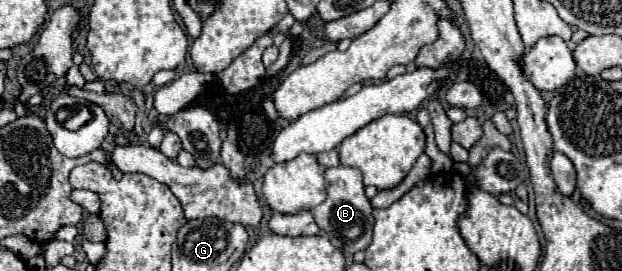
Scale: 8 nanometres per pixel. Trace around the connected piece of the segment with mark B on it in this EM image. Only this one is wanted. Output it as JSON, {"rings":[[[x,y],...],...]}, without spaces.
{"rings":[[[337,166],[325,170],[325,184],[327,184],[327,198],[319,206],[315,206],[313,218],[319,226],[319,230],[329,238],[329,242],[339,248],[341,252],[355,254],[357,250],[365,250],[371,244],[373,236],[373,208],[369,198],[365,196],[363,176],[359,168],[353,166]]]}

